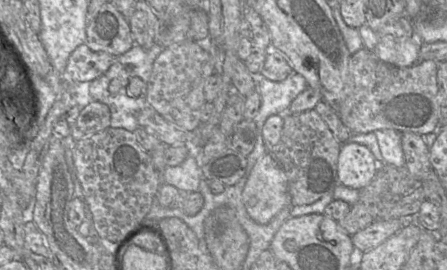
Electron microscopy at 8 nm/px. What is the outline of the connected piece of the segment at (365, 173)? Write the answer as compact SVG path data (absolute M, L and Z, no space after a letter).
M354 142L341 145L337 162L340 184L360 191L372 182L378 170L377 161L367 147Z

